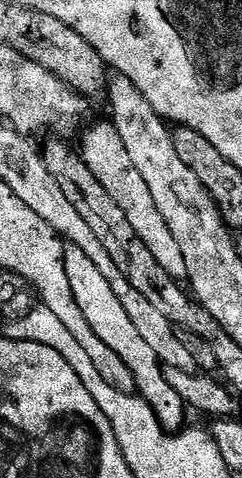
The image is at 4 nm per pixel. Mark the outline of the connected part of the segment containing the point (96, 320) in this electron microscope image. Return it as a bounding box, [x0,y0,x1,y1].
[64,245,190,434]

